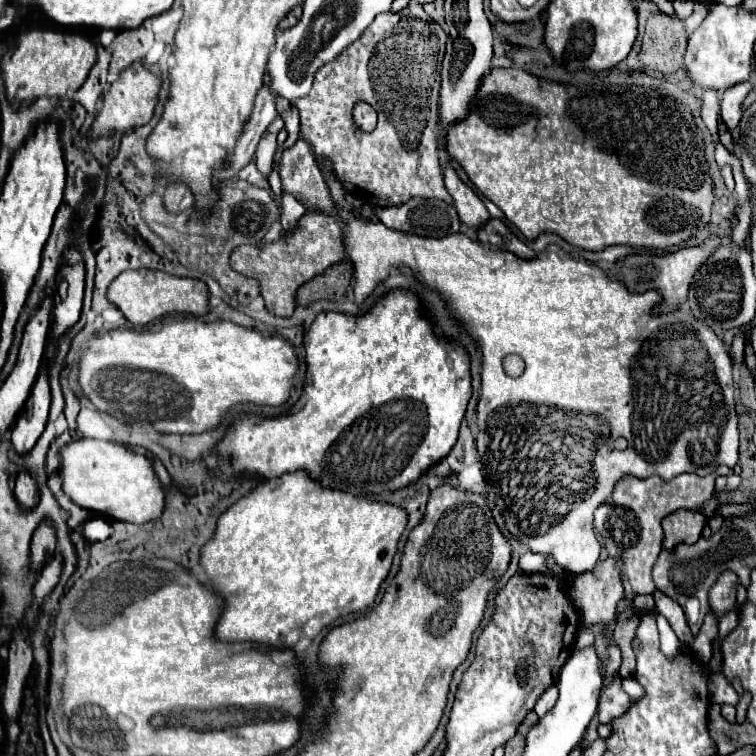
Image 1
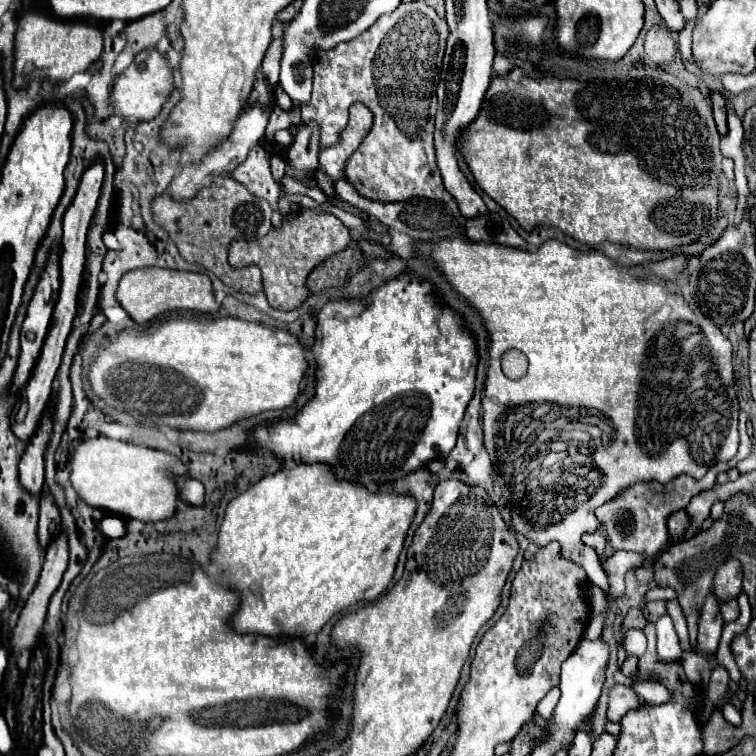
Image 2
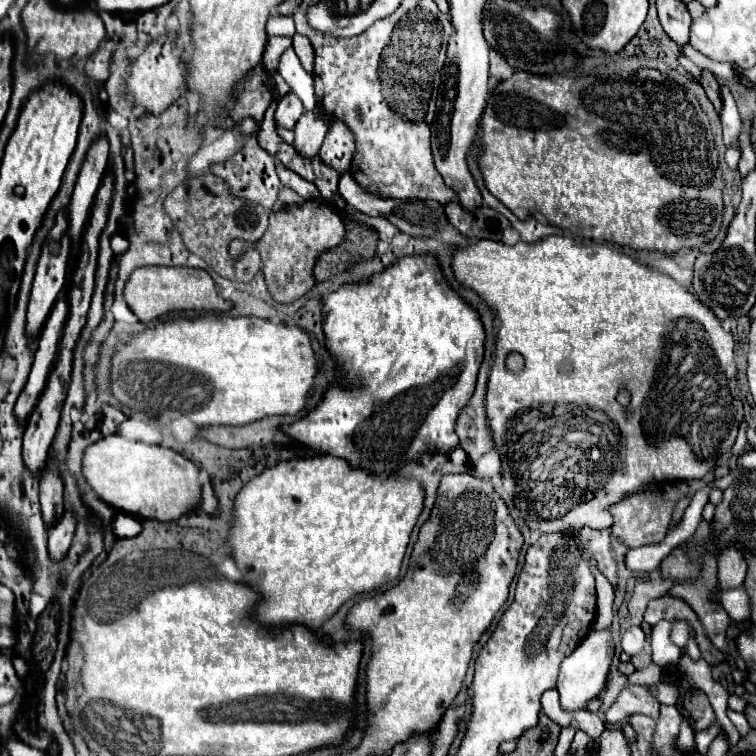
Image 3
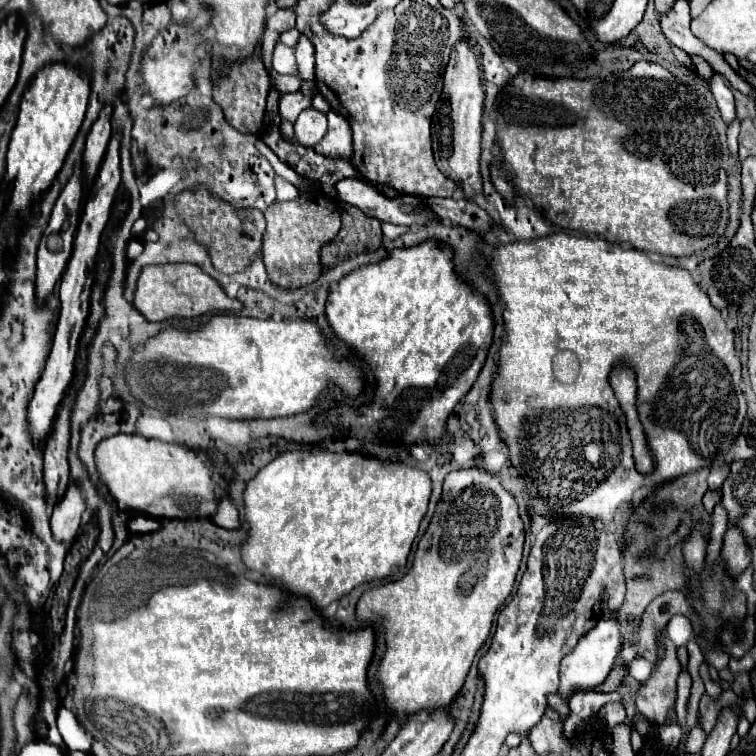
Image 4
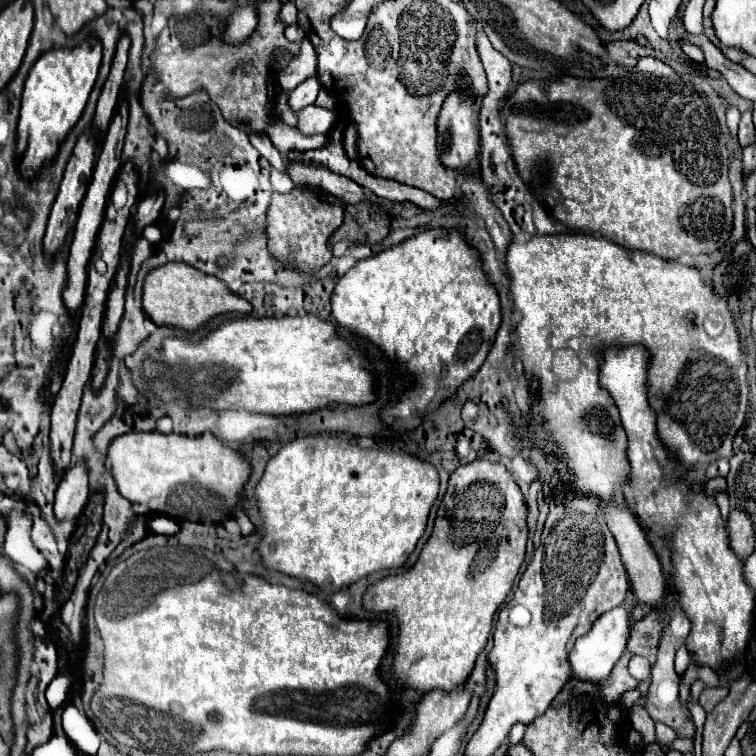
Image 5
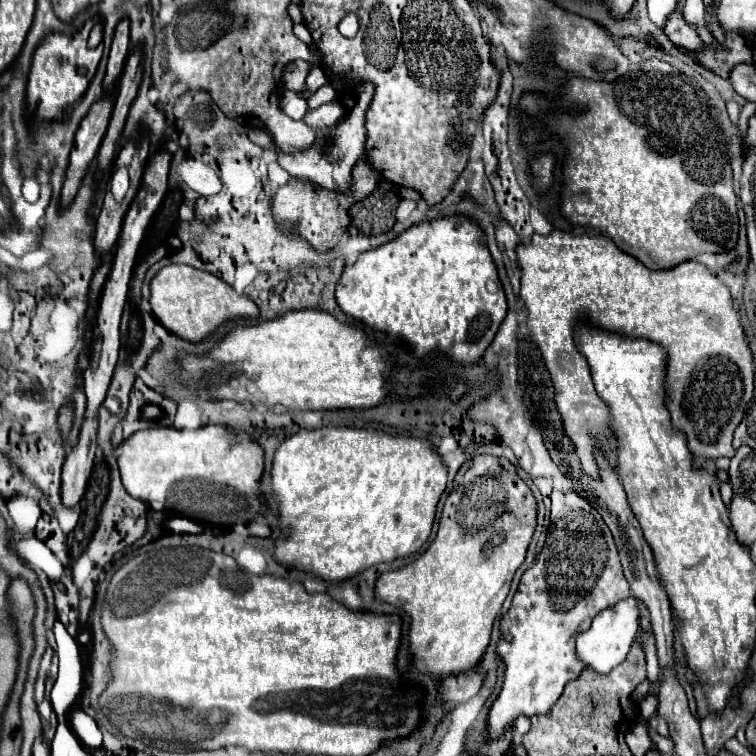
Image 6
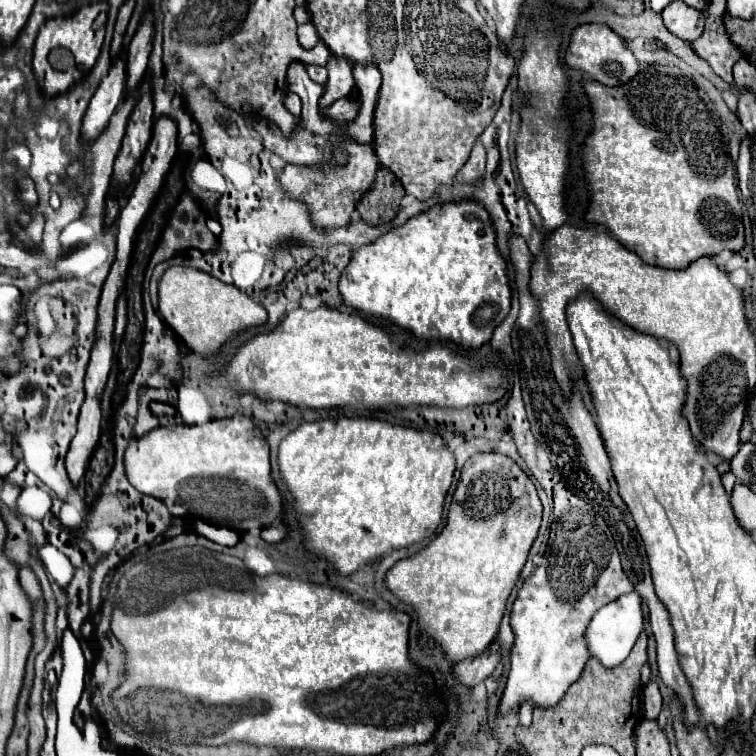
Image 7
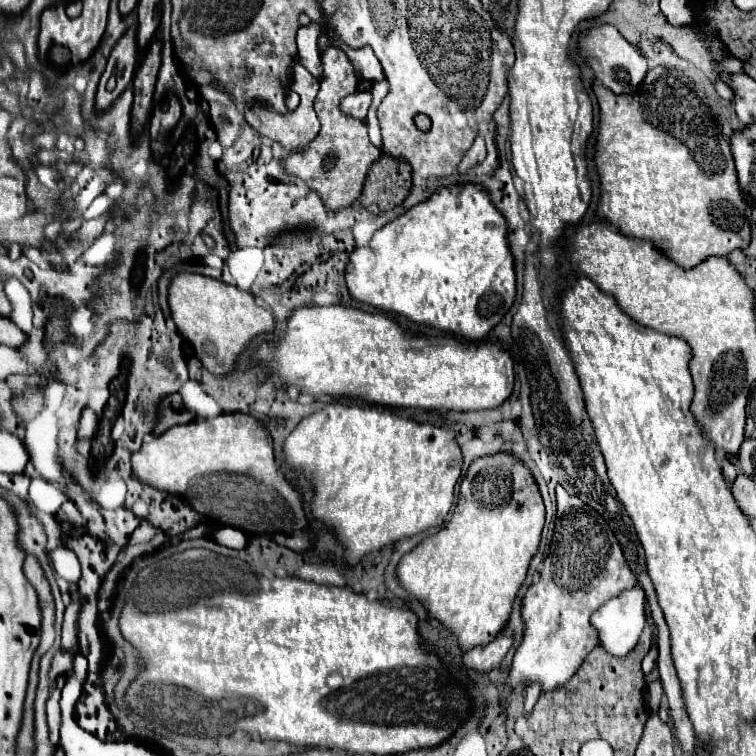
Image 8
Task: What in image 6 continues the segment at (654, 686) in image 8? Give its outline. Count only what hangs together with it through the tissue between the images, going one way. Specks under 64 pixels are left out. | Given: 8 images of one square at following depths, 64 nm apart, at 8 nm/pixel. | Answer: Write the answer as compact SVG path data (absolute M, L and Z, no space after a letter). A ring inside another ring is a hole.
M656 692L644 696L644 700L640 702L640 712L646 720L654 720L656 718L656 708L658 708L658 698L656 698Z

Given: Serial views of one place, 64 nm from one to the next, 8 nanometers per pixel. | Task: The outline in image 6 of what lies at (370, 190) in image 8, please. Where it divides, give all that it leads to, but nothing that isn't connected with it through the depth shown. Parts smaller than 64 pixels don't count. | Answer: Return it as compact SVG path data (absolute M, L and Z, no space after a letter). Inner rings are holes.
M380 178L376 190L350 208L352 224L370 234L388 232L396 222L396 206L400 200L400 188L388 178Z

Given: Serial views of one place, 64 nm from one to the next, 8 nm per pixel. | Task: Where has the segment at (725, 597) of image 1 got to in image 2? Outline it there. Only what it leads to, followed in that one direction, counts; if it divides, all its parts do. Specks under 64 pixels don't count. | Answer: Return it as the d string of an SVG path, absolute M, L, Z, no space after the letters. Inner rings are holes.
M728 558L714 576L714 594L716 598L730 600L742 592L742 566L736 558Z

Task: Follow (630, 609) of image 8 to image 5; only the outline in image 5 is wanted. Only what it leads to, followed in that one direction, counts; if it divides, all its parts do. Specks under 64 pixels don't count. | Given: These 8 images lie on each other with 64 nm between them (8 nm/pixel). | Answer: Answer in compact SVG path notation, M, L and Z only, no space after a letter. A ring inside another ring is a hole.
M618 606L610 612L604 612L592 624L592 628L576 640L576 646L570 652L570 666L572 666L574 678L594 682L594 680L600 680L600 678L608 676L610 670L614 668L614 664L626 652L626 644L628 644L628 638L630 638L630 628L632 628L632 614L624 606Z

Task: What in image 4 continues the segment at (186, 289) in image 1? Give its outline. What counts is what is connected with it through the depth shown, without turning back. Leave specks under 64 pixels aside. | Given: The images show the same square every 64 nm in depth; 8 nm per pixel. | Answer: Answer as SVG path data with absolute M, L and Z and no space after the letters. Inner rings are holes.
M162 264L144 268L138 278L134 306L148 322L162 322L168 318L198 318L208 312L230 312L244 308L244 304L230 298L212 276L192 264Z

